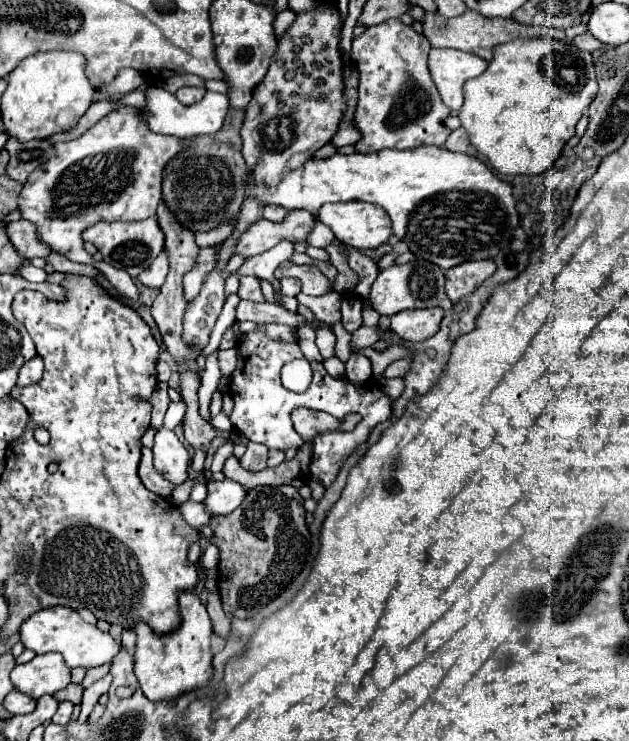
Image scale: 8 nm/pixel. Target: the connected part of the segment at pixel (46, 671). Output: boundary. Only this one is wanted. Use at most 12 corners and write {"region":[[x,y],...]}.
{"region":[[44,654],[12,670],[20,692],[40,698],[70,684],[60,654]]}

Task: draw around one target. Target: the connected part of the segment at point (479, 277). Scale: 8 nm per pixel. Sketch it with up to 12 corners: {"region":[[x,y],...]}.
{"region":[[470,260],[446,270],[448,298],[458,302],[492,276],[492,260]]}

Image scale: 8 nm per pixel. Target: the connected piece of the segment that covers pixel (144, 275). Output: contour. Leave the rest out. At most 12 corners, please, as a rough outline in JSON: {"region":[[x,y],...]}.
{"region":[[162,252],[152,266],[138,274],[146,288],[160,290],[168,274],[168,256]]}

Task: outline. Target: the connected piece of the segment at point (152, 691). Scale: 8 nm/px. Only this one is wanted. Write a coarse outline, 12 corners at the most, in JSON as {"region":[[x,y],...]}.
{"region":[[194,592],[182,622],[138,620],[134,672],[146,698],[172,700],[212,676],[212,624]]}

